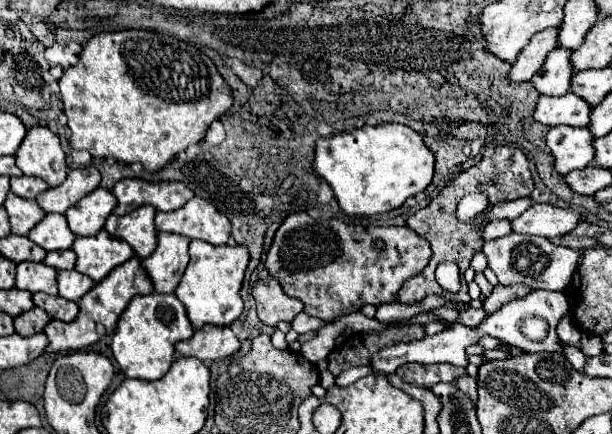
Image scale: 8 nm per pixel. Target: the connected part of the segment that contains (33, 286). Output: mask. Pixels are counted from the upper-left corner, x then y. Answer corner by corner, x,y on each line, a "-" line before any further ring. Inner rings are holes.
20,262
16,268
16,288
28,292
46,292
58,294
56,270
44,262

